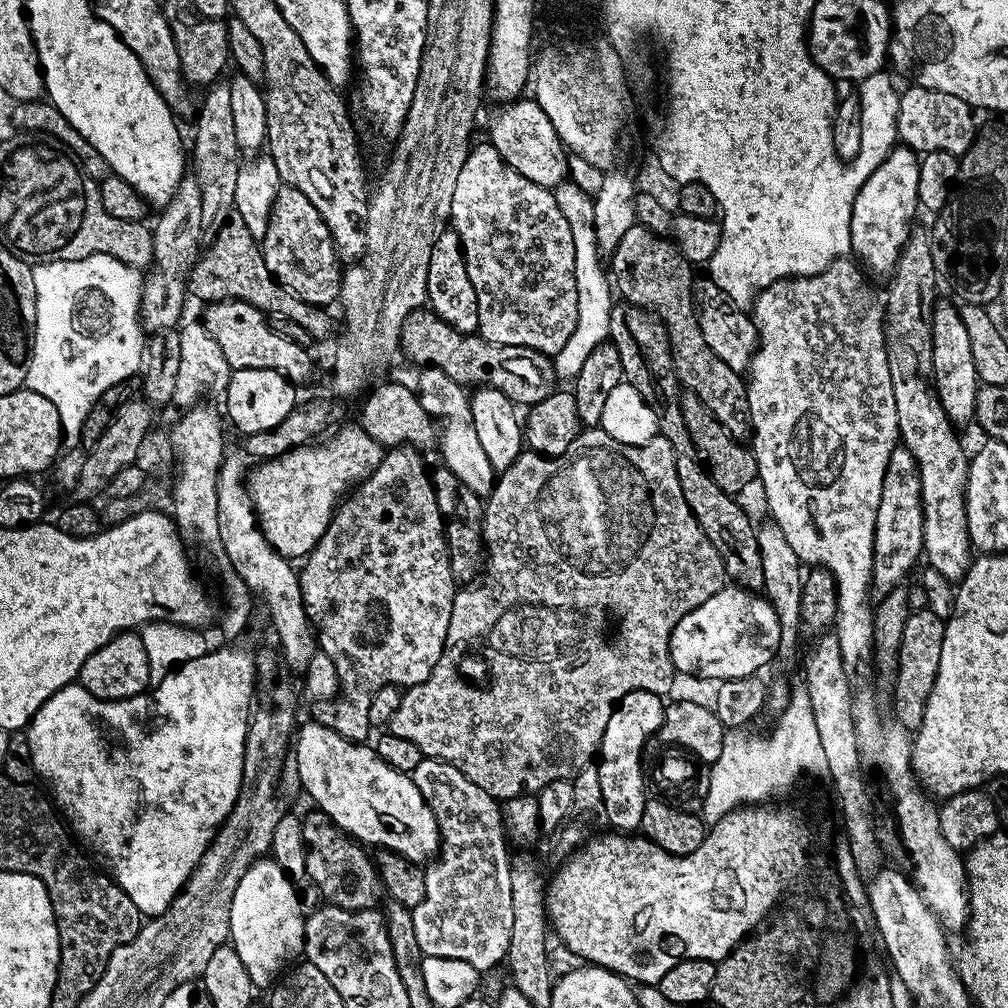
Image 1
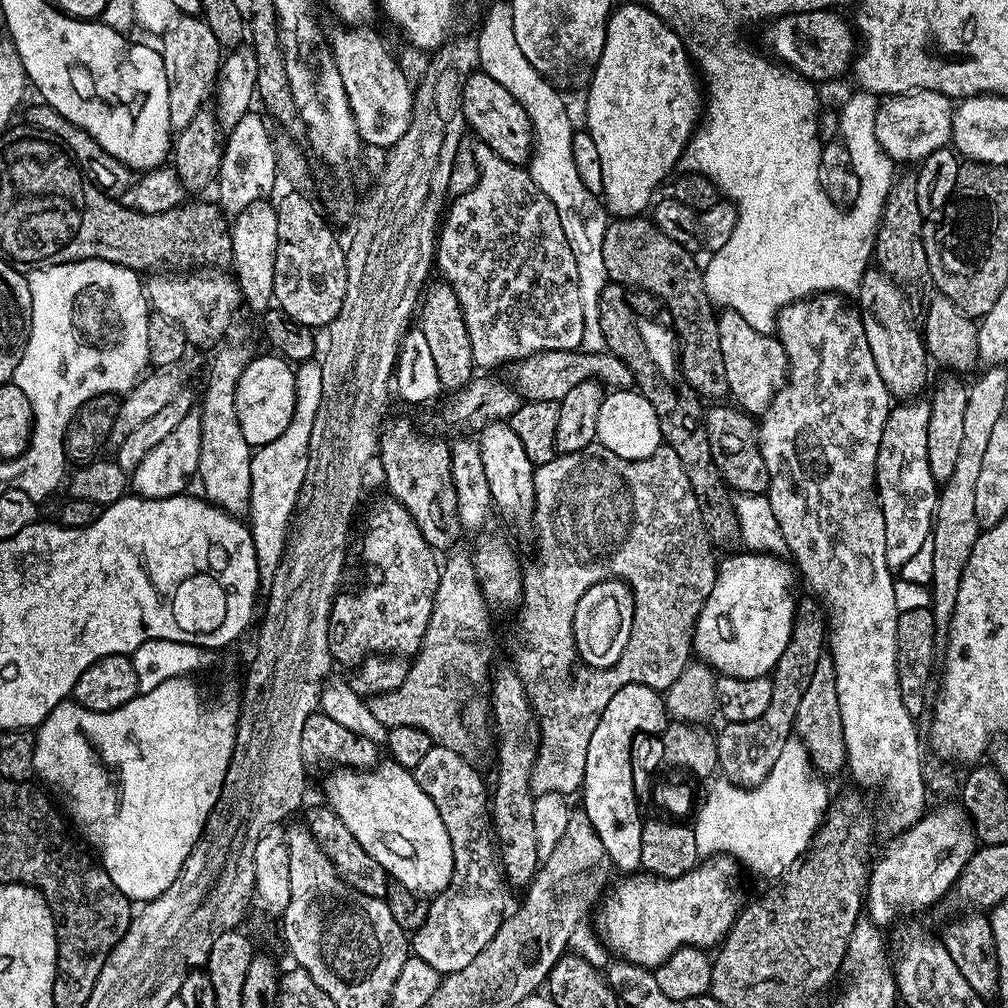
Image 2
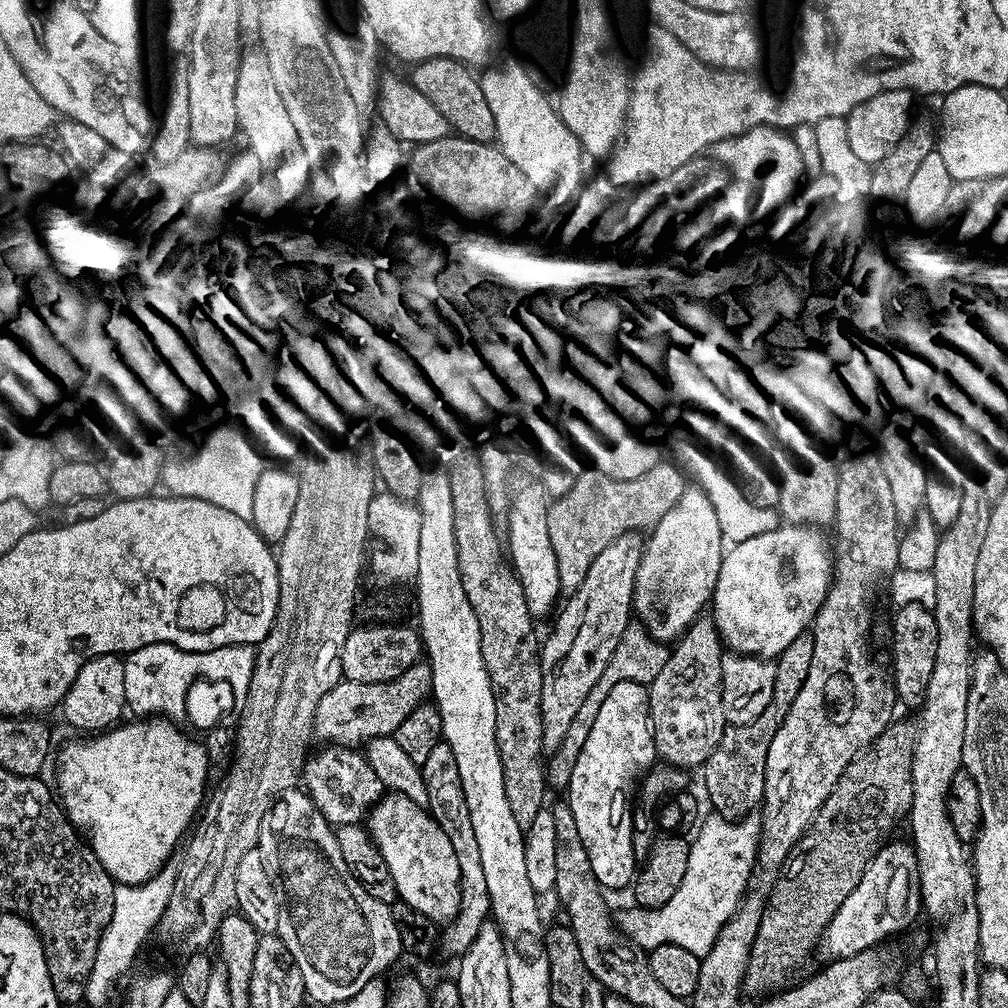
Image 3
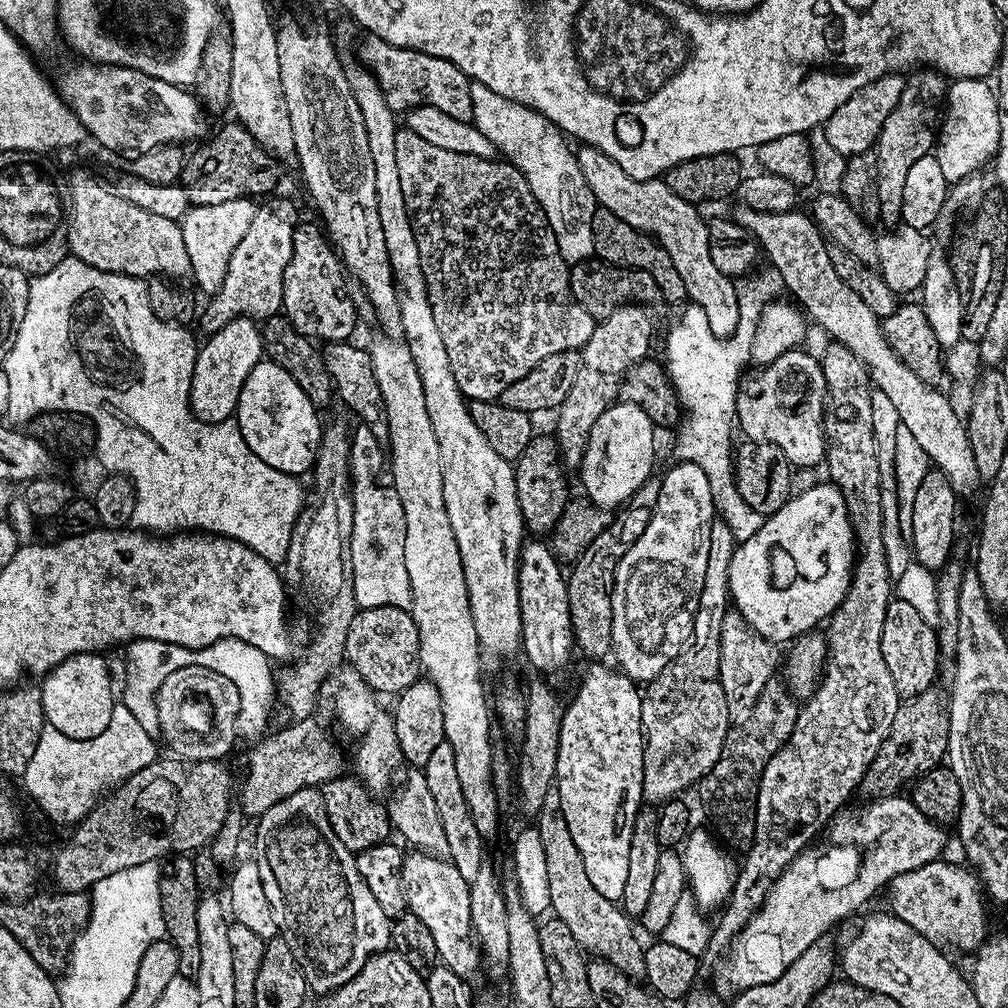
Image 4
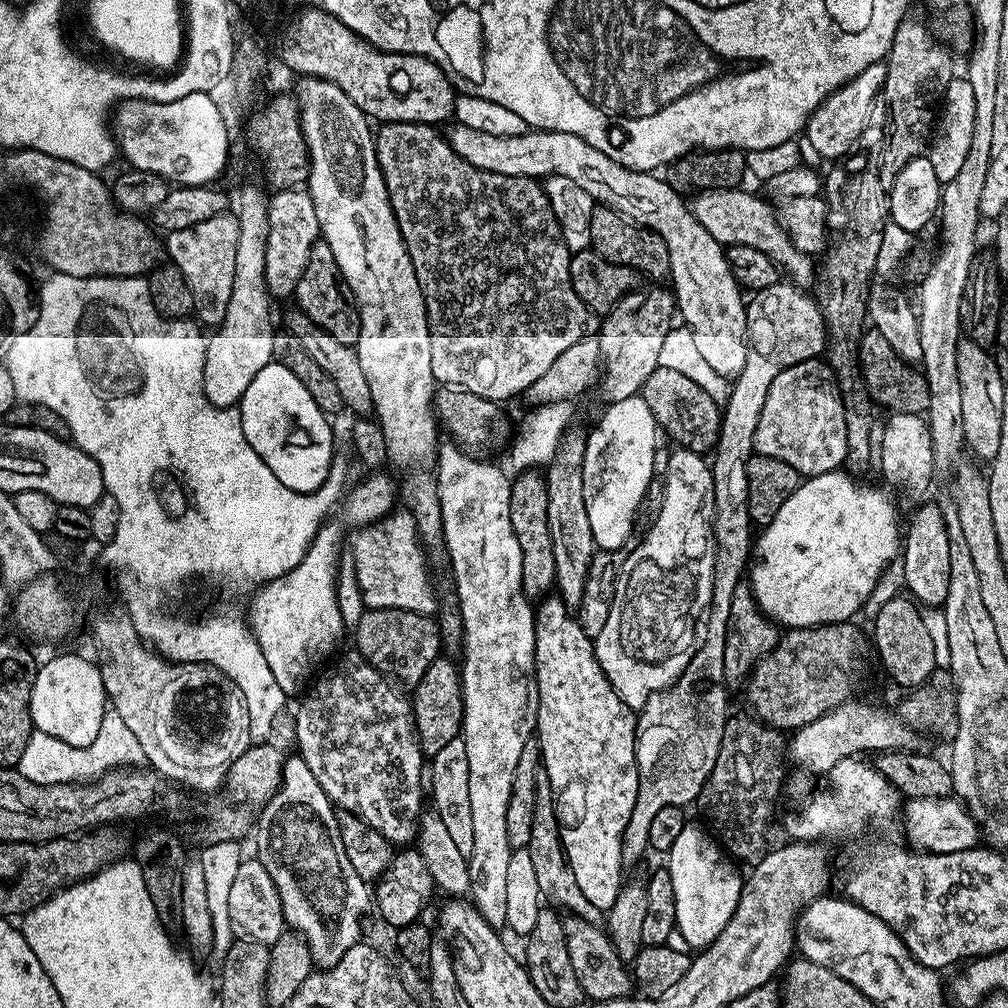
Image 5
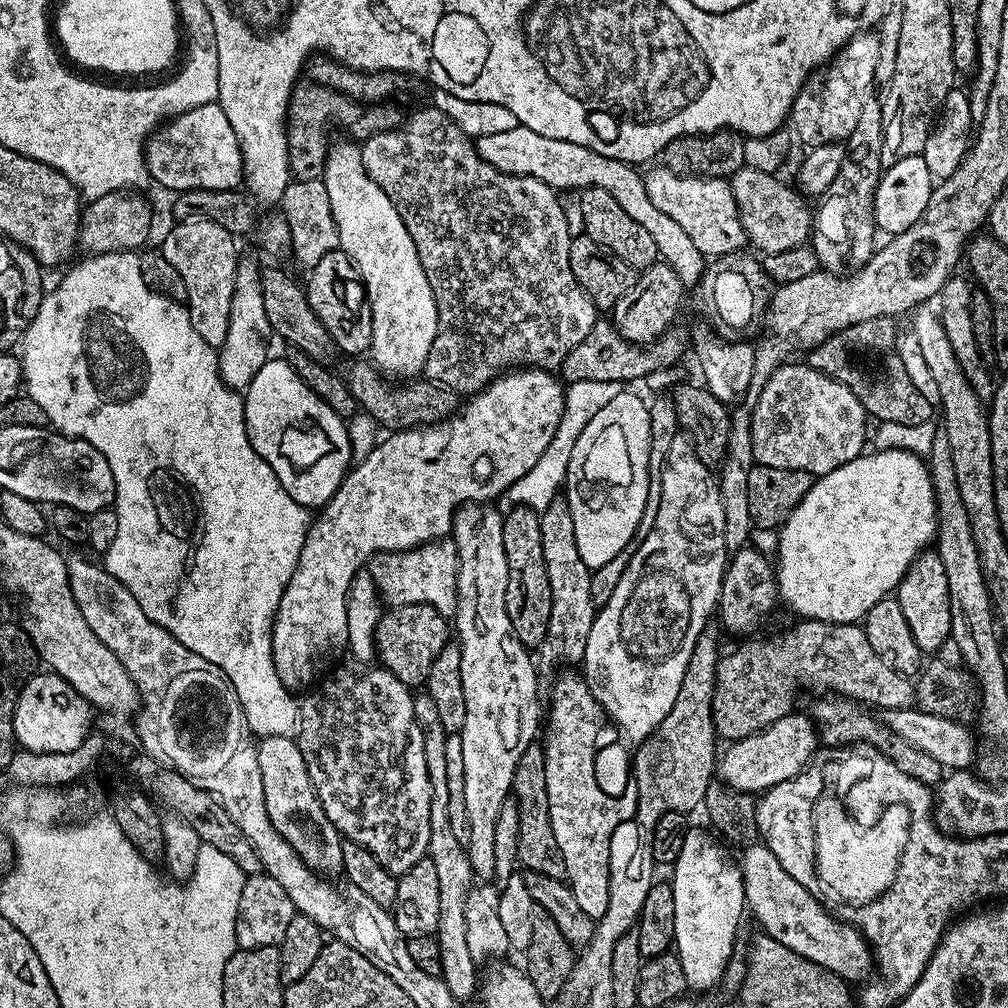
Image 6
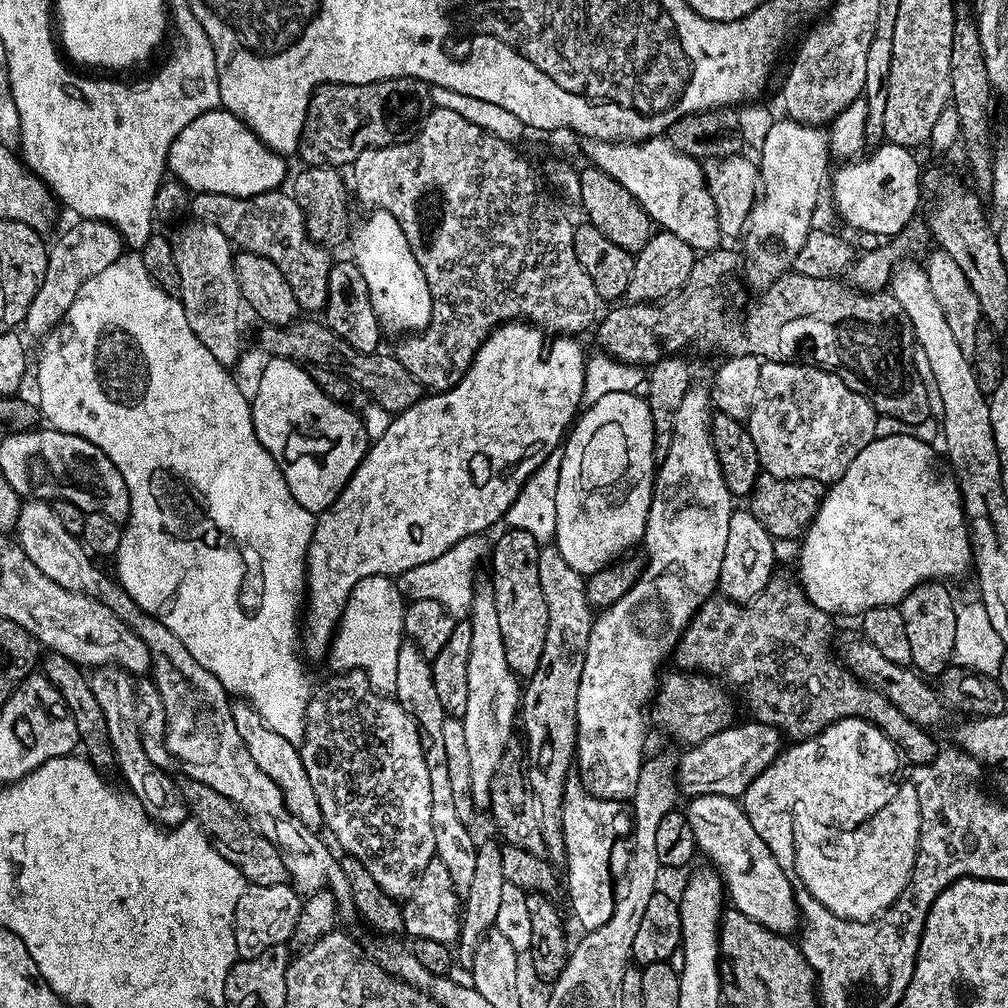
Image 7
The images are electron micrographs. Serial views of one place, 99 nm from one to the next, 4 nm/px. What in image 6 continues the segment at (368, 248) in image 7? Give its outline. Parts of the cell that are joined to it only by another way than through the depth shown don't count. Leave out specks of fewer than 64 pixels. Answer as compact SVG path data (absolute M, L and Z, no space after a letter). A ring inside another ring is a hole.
M333 143L329 147L322 179L326 186L326 195L330 198L334 222L338 226L340 248L352 260L356 273L364 283L364 291L368 293L372 311L370 360L385 377L416 378L423 373L430 346L434 346L434 338L438 335L438 306L434 290L430 290L430 282L426 278L426 270L422 270L414 238L410 238L410 230L406 230L394 202L390 202L390 198L380 189L378 182L374 182L374 178L366 174L366 166L362 166L360 144L347 143Z

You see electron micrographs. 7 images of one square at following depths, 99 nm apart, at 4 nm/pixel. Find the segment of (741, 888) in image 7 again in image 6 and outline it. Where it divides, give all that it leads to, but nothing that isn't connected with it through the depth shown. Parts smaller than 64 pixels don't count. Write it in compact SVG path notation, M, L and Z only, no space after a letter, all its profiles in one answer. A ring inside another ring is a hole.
M749 843L743 852L744 857L739 857L738 863L744 875L744 903L747 911L751 915L753 912L764 927L761 928L763 935L774 938L782 946L794 950L794 954L802 954L802 958L830 970L846 982L862 979L864 972L871 968L873 971L874 953L855 923L835 920L816 893L792 877L783 863L774 858L767 844Z

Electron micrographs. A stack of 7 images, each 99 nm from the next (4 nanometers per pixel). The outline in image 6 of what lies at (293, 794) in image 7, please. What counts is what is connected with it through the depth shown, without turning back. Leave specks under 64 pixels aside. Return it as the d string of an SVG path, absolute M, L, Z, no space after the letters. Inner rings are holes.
M266 736L259 741L256 753L258 766L262 770L266 814L270 814L274 830L286 838L286 842L313 872L332 878L343 866L342 837L326 816L323 804L311 785L310 774L307 773L297 741L292 736Z

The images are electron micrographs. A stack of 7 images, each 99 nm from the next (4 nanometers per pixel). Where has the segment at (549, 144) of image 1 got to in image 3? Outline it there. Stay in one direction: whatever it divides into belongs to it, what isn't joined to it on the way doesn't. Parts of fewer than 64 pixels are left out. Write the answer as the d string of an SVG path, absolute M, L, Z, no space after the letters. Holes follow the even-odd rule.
M449 56L434 58L433 60L421 60L415 65L416 68L410 77L412 87L417 88L438 110L448 119L449 125L459 135L468 140L495 141L494 115L487 105L486 96L480 85L481 77L472 72L473 69L462 60L451 60Z

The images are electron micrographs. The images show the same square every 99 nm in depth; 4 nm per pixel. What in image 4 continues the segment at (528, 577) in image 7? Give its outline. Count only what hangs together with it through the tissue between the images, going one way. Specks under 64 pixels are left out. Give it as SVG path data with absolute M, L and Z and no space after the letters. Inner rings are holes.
M533 435L532 441L522 450L514 462L516 470L516 493L518 506L524 519L525 529L532 534L551 534L556 531L556 524L562 518L564 508L568 505L568 480L558 445L551 435Z

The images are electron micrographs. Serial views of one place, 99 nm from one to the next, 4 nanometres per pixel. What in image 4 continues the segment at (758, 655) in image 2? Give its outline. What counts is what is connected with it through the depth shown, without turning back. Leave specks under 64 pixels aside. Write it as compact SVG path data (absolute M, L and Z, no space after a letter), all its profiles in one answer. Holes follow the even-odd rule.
M830 482L824 484L816 484L813 488L808 488L805 492L797 491L782 506L782 510L778 510L772 516L765 519L764 525L752 538L737 543L735 556L731 562L730 568L730 586L728 587L728 595L731 603L734 605L735 611L742 614L742 618L746 618L746 622L758 634L762 634L762 638L772 640L775 644L784 646L796 639L798 636L804 635L806 632L813 631L817 626L823 625L828 617L832 615L833 610L841 604L846 598L848 587L852 582L852 569L854 567L854 537L852 534L852 524L848 520L848 511L846 510L846 502L842 498L842 494Z

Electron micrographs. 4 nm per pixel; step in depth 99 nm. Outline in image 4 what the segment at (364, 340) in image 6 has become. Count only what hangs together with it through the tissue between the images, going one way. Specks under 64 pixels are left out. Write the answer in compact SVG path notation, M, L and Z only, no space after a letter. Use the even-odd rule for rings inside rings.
M316 224L296 225L294 254L284 275L282 312L303 336L313 341L344 342L356 328L356 304L344 281L346 269L325 229Z

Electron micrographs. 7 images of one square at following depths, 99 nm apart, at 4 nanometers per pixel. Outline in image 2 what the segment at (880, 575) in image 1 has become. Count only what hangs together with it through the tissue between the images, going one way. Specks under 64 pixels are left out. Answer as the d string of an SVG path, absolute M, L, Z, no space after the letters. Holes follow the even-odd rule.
M920 398L915 402L897 404L900 405L889 411L882 430L874 489L886 522L886 562L893 570L906 566L906 562L929 543L938 499L938 485L934 474L930 474L930 458L926 450L930 403Z

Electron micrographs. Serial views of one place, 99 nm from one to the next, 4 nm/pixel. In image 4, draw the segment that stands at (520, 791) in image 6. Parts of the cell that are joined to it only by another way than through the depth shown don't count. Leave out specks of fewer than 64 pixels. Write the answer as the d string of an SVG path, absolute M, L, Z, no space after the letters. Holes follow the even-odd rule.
M555 790L546 794L546 802L540 808L538 827L542 846L546 849L546 870L550 870L551 915L566 922L570 934L574 934L574 942L578 942L585 953L609 960L615 968L622 970L622 974L643 978L646 974L645 945L640 944L636 937L637 929L633 921L625 915L621 905L615 900L602 898L602 894L594 890L594 885L586 874L582 854L578 854L578 846L574 846L570 826L566 826L566 818L560 809L560 796Z

